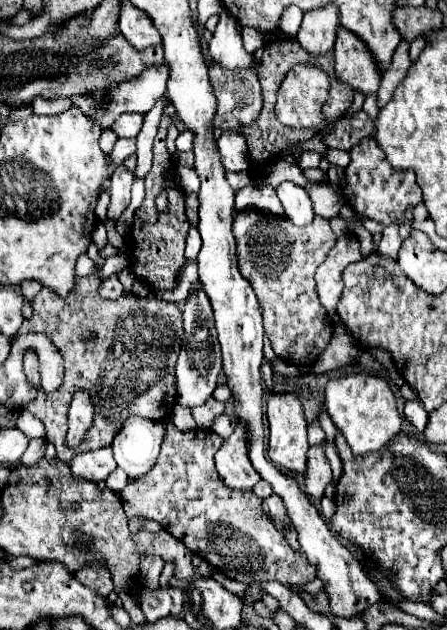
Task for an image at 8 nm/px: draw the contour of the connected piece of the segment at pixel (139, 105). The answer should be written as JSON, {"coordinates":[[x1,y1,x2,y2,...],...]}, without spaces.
{"coordinates":[[164,59,160,65,154,63,146,71,142,71,138,77,128,79,128,81,120,83,118,87,114,87,110,91,108,101,104,101,102,105,94,103,94,99,90,95,74,95,72,97,72,105,82,109,82,113,86,113,90,119,94,117,100,123,100,127,110,127,120,113,148,113,156,105,156,101,162,95,166,95,166,85,168,85,168,79,170,79,170,71,168,69,170,69,170,65,166,65,166,59]]}

